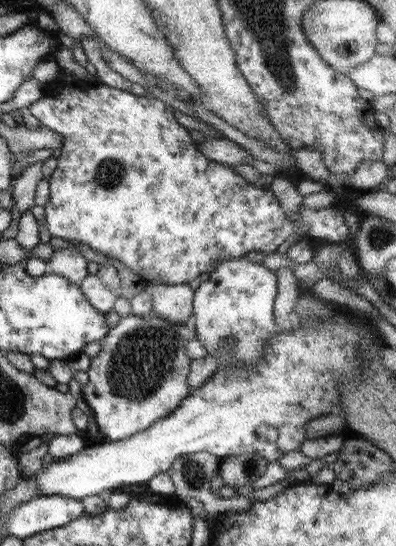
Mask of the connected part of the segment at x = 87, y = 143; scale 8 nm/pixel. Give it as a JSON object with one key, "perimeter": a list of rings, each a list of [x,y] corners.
{"perimeter":[[[54,78],[51,83],[45,84],[45,90],[45,96],[36,102],[32,102],[28,106],[28,110],[30,110],[30,114],[38,118],[44,127],[54,130],[63,138],[62,147],[60,148],[61,154],[57,158],[58,165],[49,178],[50,197],[48,198],[48,203],[44,206],[48,232],[52,236],[70,240],[72,243],[81,242],[95,251],[103,252],[107,256],[120,260],[124,266],[136,272],[144,282],[160,278],[167,285],[189,284],[203,272],[209,273],[222,259],[244,257],[248,253],[254,252],[254,250],[267,255],[275,252],[278,246],[284,244],[286,239],[292,238],[297,234],[301,234],[309,240],[318,238],[318,240],[326,240],[329,243],[343,243],[350,236],[348,226],[344,221],[345,212],[335,204],[328,208],[322,208],[322,210],[308,209],[305,205],[300,204],[296,213],[293,214],[293,221],[291,221],[289,216],[284,213],[284,210],[280,208],[280,204],[278,204],[278,200],[276,200],[272,190],[269,189],[270,183],[268,179],[262,182],[263,187],[261,187],[261,185],[248,182],[246,178],[228,167],[228,165],[214,162],[207,156],[204,156],[204,153],[196,148],[196,144],[190,138],[187,128],[176,122],[177,118],[173,114],[173,109],[168,104],[162,102],[162,100],[151,96],[136,96],[136,94],[131,92],[110,88],[110,86],[106,86],[102,82],[100,84],[92,83],[92,86],[82,90],[82,88],[78,88],[74,84],[74,81],[58,84],[57,78]]]}

